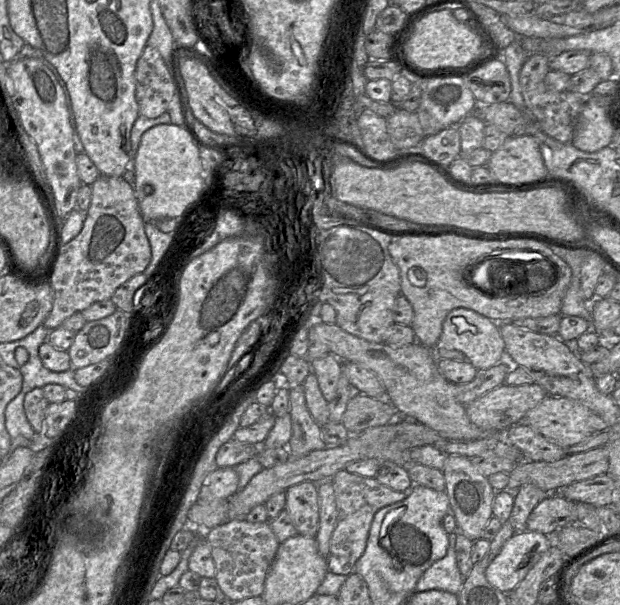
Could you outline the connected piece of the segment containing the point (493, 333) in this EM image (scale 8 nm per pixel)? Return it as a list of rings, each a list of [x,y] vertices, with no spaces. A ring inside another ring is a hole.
[[[457,308],[447,314],[438,344],[461,352],[477,370],[488,369],[505,360],[505,342],[500,333],[500,325],[465,308]]]

